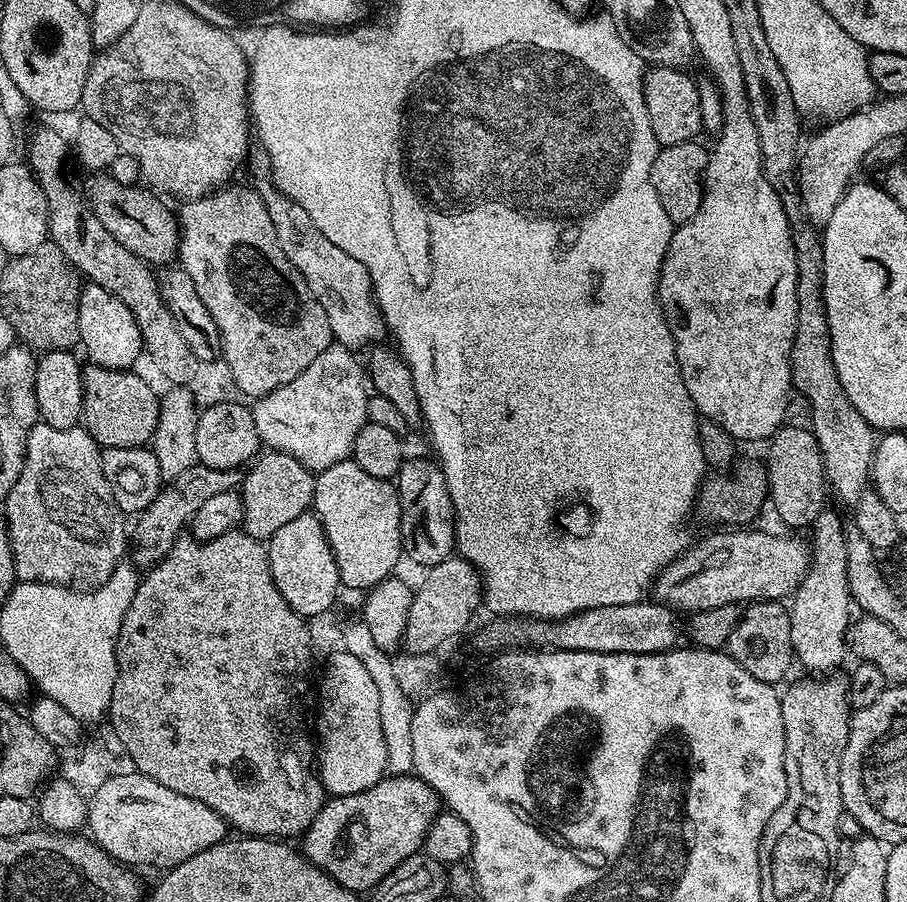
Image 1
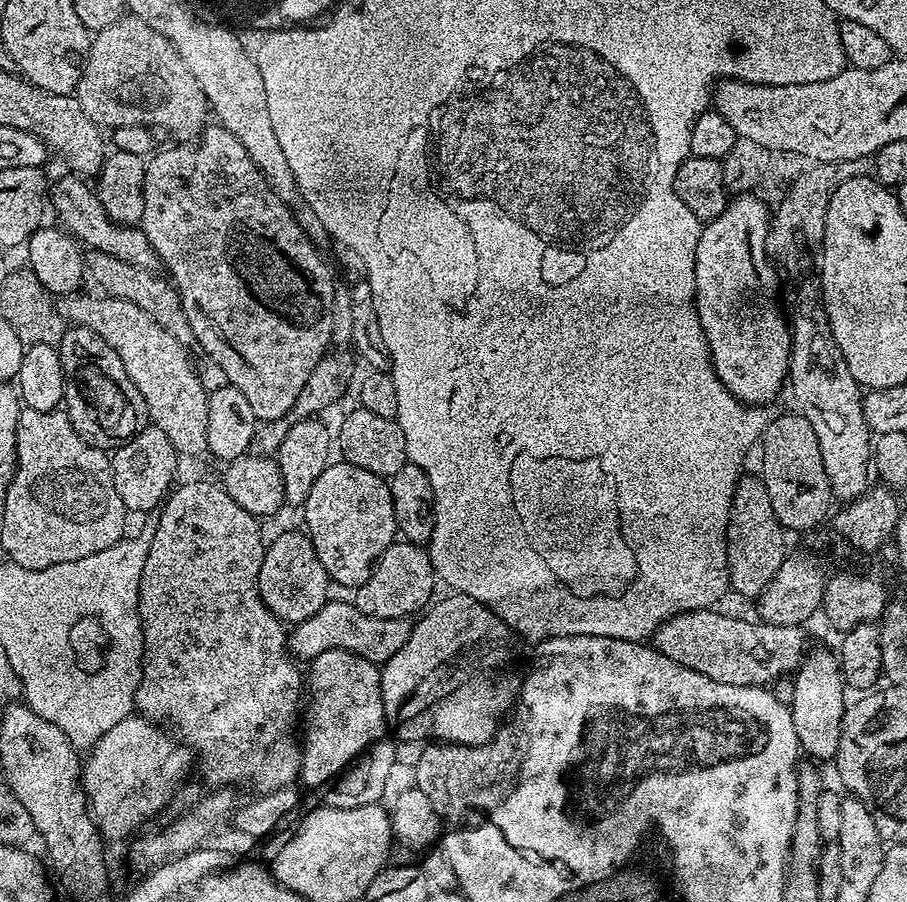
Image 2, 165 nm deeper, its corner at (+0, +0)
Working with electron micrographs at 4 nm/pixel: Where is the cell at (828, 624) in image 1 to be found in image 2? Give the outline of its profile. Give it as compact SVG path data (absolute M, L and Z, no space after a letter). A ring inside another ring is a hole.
M816 648L807 653L791 677L794 684L794 700L791 705L794 718L794 734L798 734L801 753L816 760L831 761L838 750L840 727L844 717L846 685L840 669L837 653L828 648Z

